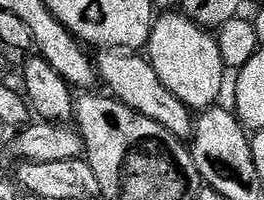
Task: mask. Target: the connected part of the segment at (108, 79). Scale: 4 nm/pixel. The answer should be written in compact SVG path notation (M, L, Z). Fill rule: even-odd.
M104 49L95 56L94 66L99 82L105 83L107 90L111 92L120 102L126 104L130 109L150 117L150 121L158 121L162 129L166 129L181 141L191 140L194 130L194 112L158 78L154 73L151 63L140 53L121 53L116 49ZM100 55L100 56L99 56Z

